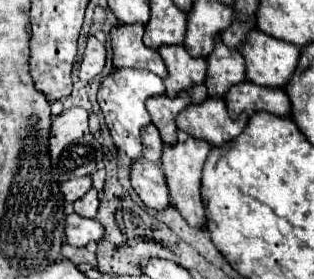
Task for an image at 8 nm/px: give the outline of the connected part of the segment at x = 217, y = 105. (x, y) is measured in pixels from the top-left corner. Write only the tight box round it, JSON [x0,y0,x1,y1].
[175,98,249,146]

